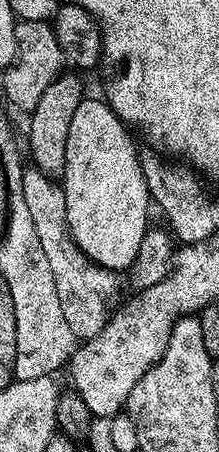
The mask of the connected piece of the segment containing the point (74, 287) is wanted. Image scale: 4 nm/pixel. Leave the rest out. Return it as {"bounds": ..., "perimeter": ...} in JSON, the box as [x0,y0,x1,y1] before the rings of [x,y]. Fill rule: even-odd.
{"bounds":[22,167,116,341],"perimeter":[[[39,167],[27,169],[22,178],[22,189],[26,196],[35,232],[42,242],[43,252],[50,260],[50,271],[54,276],[62,315],[77,341],[93,340],[106,326],[110,317],[108,303],[116,296],[115,271],[102,268],[72,241],[66,222],[66,200],[63,187],[53,177],[42,174]]]}

